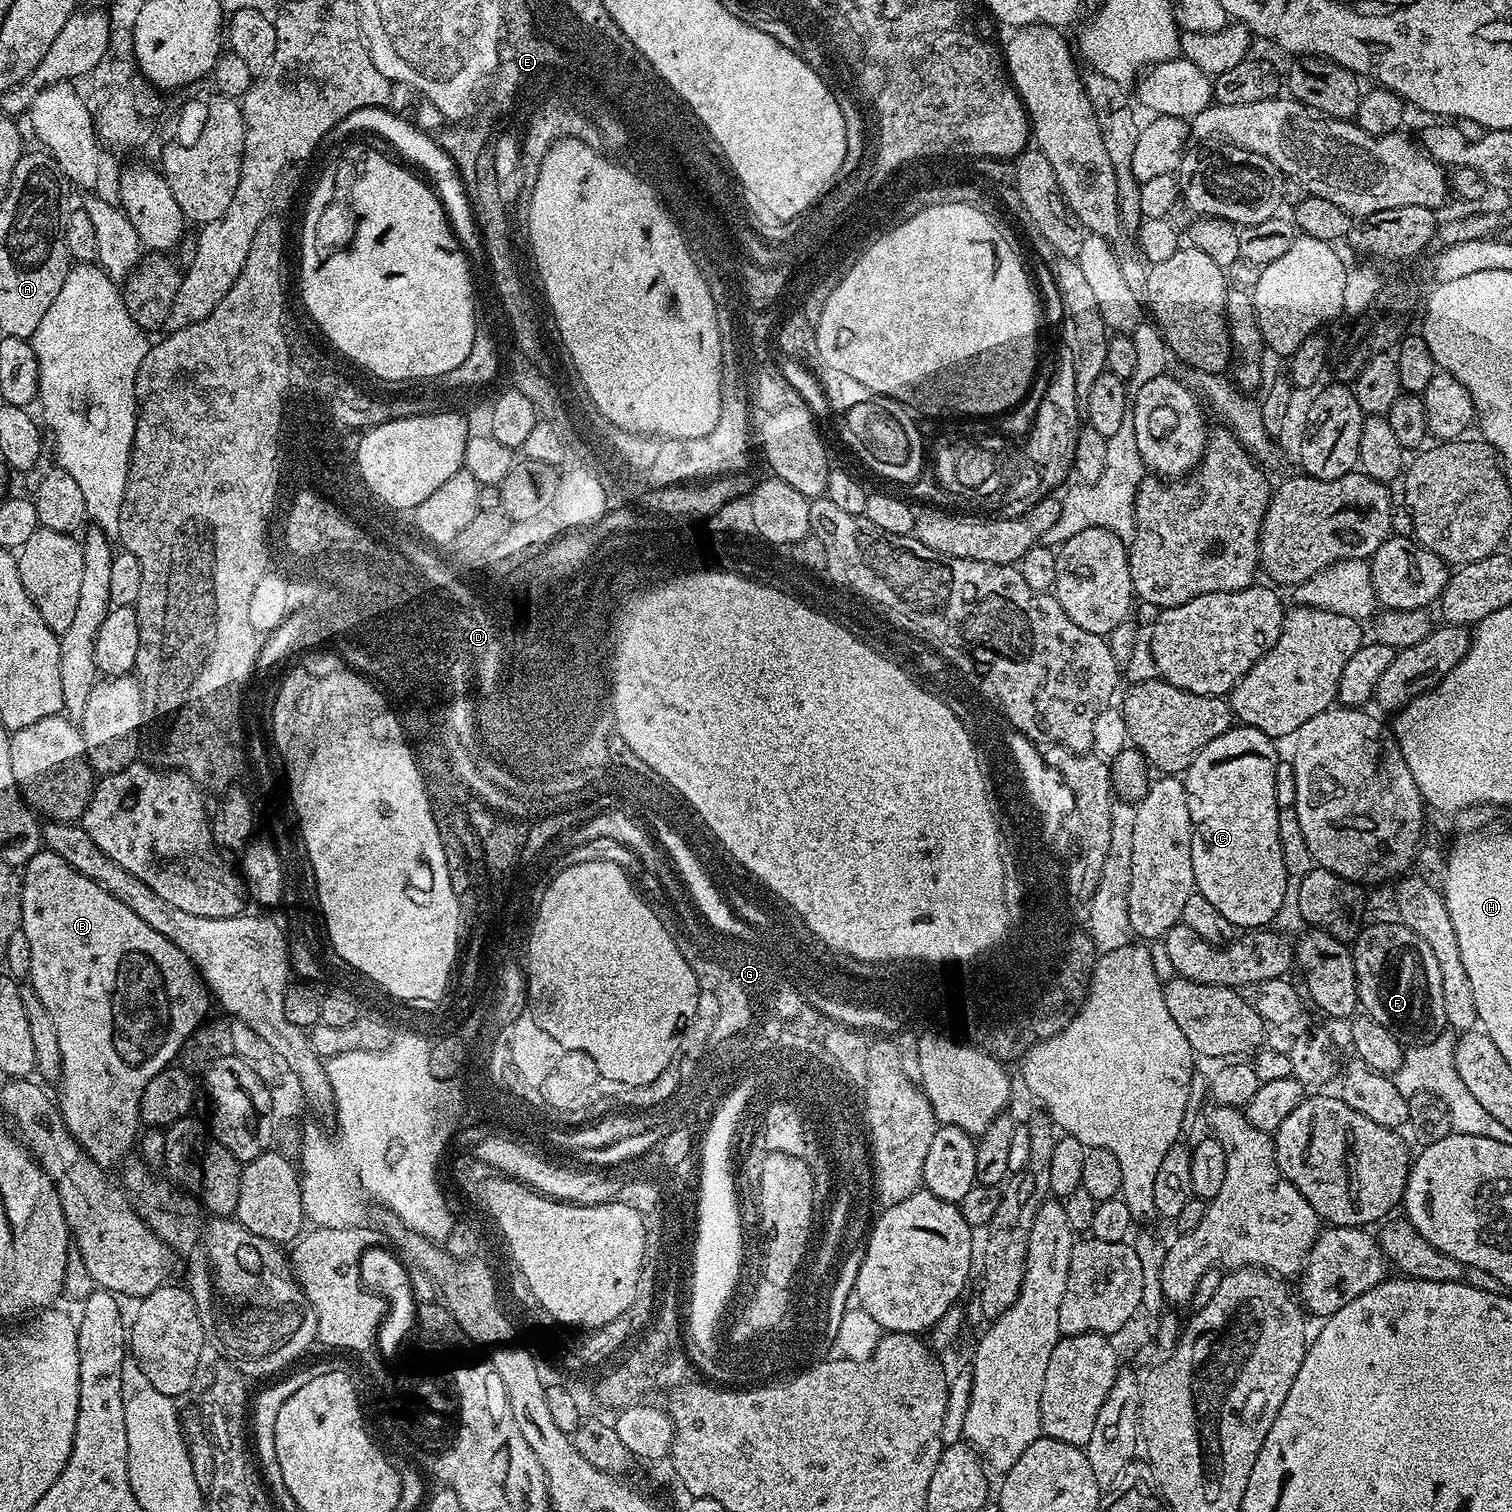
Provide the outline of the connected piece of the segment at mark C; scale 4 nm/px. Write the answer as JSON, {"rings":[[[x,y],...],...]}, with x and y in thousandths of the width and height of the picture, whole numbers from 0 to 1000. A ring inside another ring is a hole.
{"rings":[[[815,480],[811,485],[806,485],[803,491],[798,491],[782,513],[789,547],[788,572],[791,590],[796,592],[820,615],[833,615],[841,612],[839,610],[849,602],[849,595],[853,593],[853,580],[851,570],[848,570],[848,557],[845,554],[845,538],[848,532],[844,530],[844,492],[845,490],[835,485],[835,483]]]}

